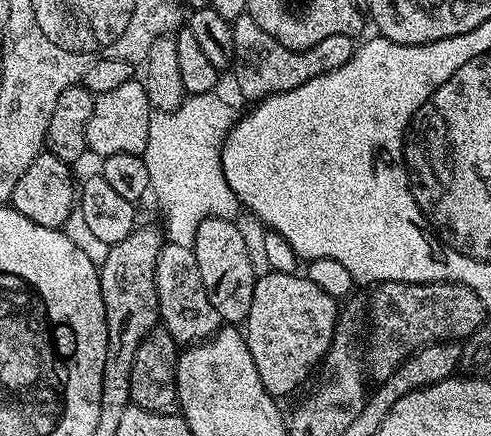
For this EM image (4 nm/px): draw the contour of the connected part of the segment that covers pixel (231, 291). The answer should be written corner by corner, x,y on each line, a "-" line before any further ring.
210,217
197,227
195,240
195,258
197,268
201,270
201,283
205,283
205,295
209,295
209,303
217,307
217,315
227,323
246,322
249,307
253,303
253,291
257,274
253,271
253,263
249,263
249,247
245,247
245,239
241,239
241,231
234,220
225,217

